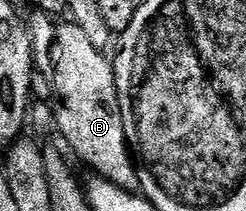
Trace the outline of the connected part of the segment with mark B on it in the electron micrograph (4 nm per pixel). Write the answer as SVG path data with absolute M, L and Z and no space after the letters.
M68 21L68 24L57 33L50 24L44 23L34 31L34 63L37 68L48 71L52 78L52 87L56 90L56 95L60 98L60 108L56 111L56 123L60 126L60 131L64 134L66 142L72 146L71 154L77 160L81 159L88 167L93 167L95 174L99 178L120 187L123 191L136 193L141 190L140 176L141 168L132 164L134 151L128 148L130 143L130 127L124 124L124 107L120 104L120 91L116 88L116 71L108 64L109 56L103 51L99 51L86 37L86 33L81 27L77 27L75 22Z

